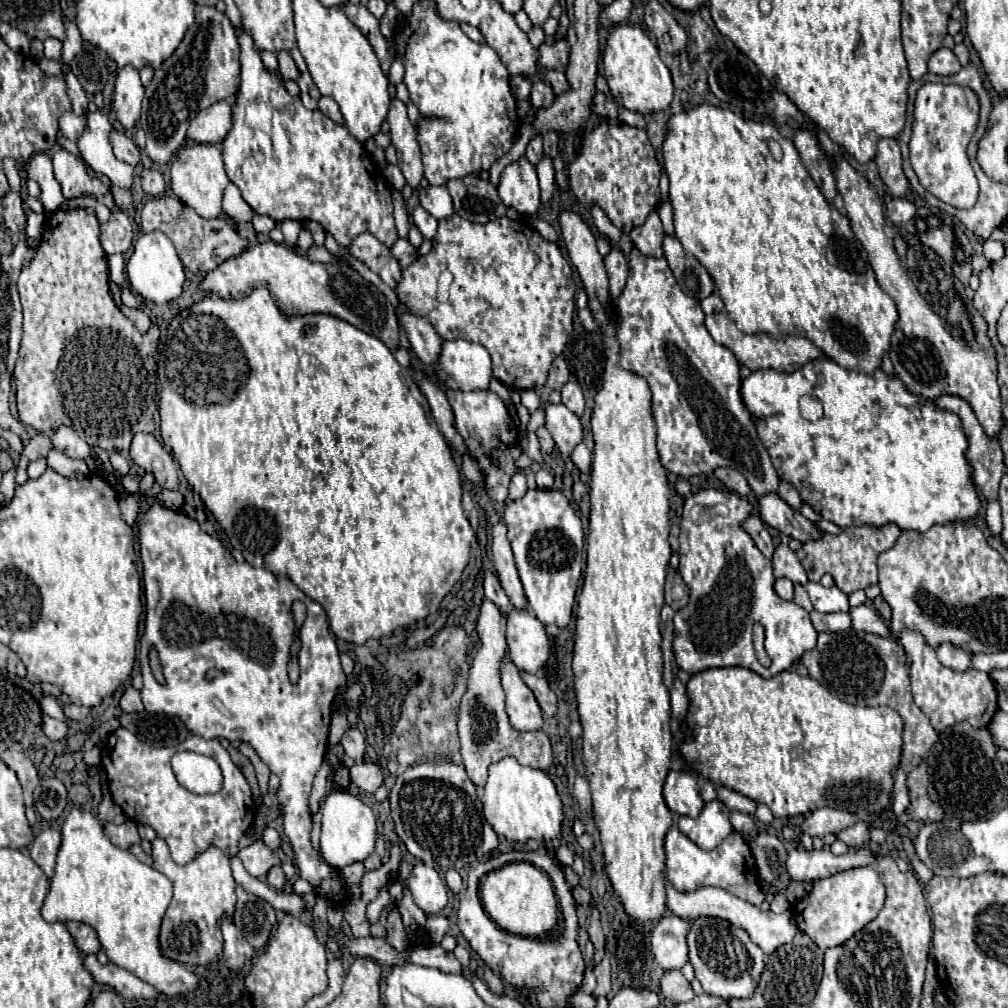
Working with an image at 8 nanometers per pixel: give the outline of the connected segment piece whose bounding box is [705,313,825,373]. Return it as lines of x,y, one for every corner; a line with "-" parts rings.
713,313
705,317
705,325
707,331
711,333
711,337
727,347
729,351
735,353
737,361
747,365
751,371
759,371
759,369
781,369
783,373
793,373
795,369
799,369
801,365
805,365
805,361
813,361
813,357
825,357
825,353
821,349
817,349
809,339
805,337
781,337
781,339
773,339
765,333
757,333
757,335
745,335
741,333
733,319
727,313

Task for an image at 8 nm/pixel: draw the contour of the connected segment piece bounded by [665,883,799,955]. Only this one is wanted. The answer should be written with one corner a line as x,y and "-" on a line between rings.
667,883
667,907
673,911
673,915
681,919
697,919
697,917
719,917
725,919
741,929
745,929
755,945
759,945
767,955
771,955
777,947
793,941
797,929
797,923
793,921
793,913
785,911
781,915
775,915
773,911
761,911
759,907
751,905
745,899
735,897
733,893
717,887
699,887
691,893
679,893
671,883

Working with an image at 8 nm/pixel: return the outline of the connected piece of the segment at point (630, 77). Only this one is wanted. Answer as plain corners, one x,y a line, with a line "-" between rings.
617,25
609,31
607,47
603,53
603,75
611,89
613,99
629,111
653,113
667,111
673,101
673,81
667,65
661,61
657,45
639,27

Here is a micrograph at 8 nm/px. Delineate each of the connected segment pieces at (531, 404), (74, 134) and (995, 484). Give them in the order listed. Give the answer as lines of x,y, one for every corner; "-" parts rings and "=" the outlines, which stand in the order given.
525,389
525,391
521,391
521,403
533,413
533,411
539,409
541,399
539,399
539,395
537,395
535,389
=
67,111
67,113
61,115
61,119
59,119
59,131
61,131
63,137
67,137
71,141
77,141
81,137
83,129
85,129
85,117
75,115
73,111
=
941,395
939,399
935,399
935,405
939,409
945,409
945,411
951,411
951,413
957,413
961,423
963,423
963,429
965,429
965,435
967,435
967,441
969,441
969,449
967,449
967,461
971,465
971,477
973,477
973,483
977,487
977,491
985,497
985,499
997,499
997,491
999,491
999,481
1001,481
1001,475
1005,473
1005,463
1003,463
1003,451
1001,451
1001,445
997,439
991,439
985,435
981,423
977,421
973,409
969,407
967,401
963,401
961,397
957,395

